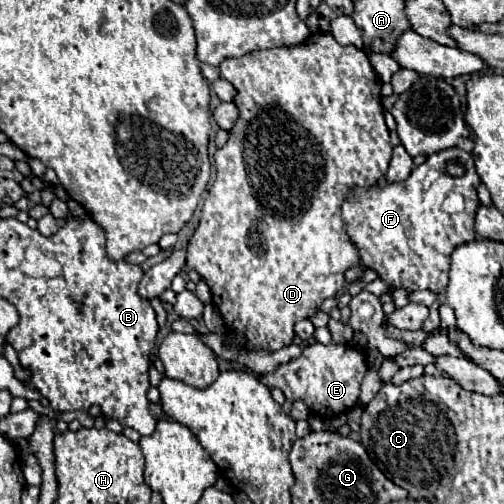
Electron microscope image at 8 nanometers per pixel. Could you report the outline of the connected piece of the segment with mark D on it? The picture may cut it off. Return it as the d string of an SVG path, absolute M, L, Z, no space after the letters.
M314 32L304 44L298 44L298 46L254 50L240 58L224 60L218 68L220 68L220 78L228 80L236 88L234 104L238 108L240 120L244 120L248 126L244 132L230 132L228 142L214 154L216 180L204 200L200 224L186 248L186 266L194 268L208 282L212 290L212 300L232 332L242 332L250 346L272 352L272 350L290 346L294 338L294 330L292 330L294 322L302 318L312 318L318 306L322 304L322 300L336 296L336 292L344 286L344 272L352 266L358 266L358 250L350 244L346 236L344 222L340 218L340 206L350 188L354 186L370 188L388 170L388 164L392 158L392 146L390 146L388 126L384 124L384 108L382 108L382 96L380 96L382 82L374 74L374 68L370 66L370 60L364 54L364 50L356 46L344 48L336 44L332 34L326 34L326 32Z

